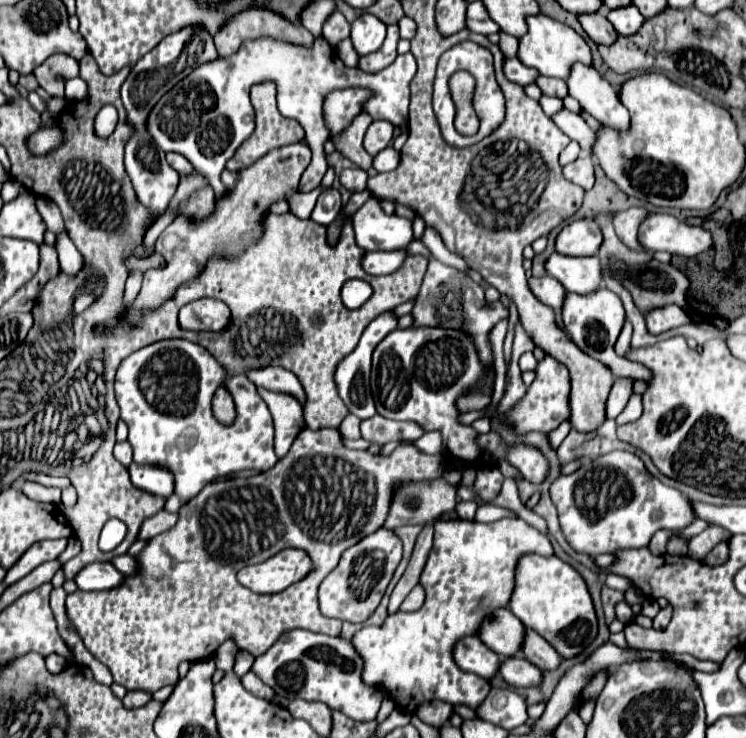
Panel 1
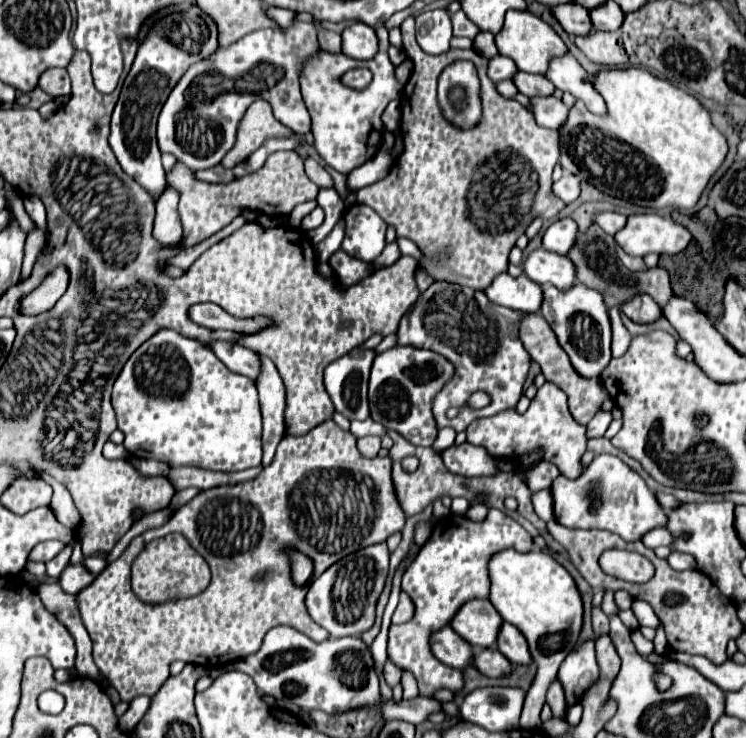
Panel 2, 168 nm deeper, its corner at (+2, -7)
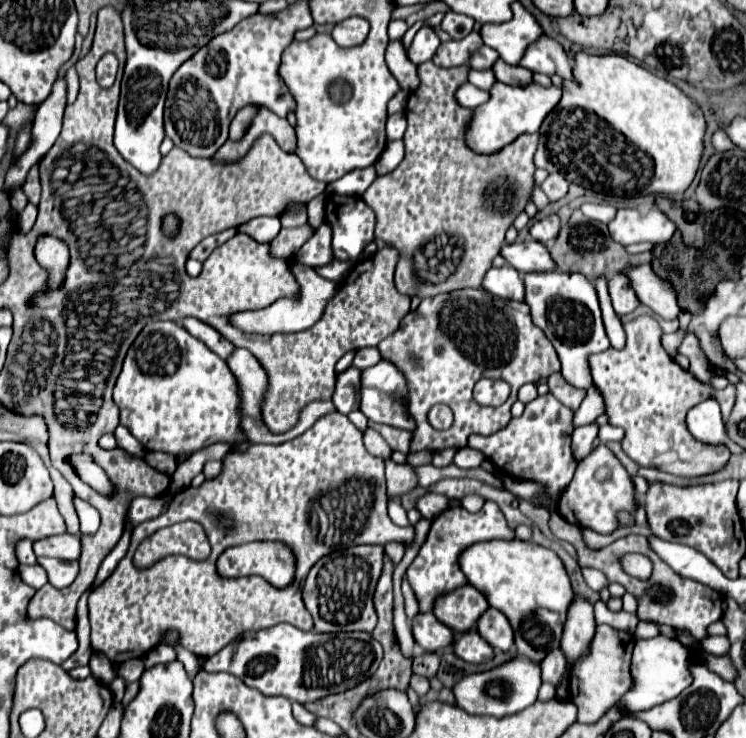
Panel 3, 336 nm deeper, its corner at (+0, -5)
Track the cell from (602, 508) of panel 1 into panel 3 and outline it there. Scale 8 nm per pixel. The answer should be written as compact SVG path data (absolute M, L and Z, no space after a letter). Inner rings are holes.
M599 443L599 445L577 465L577 471L575 471L575 475L573 475L573 481L571 481L571 485L565 489L565 493L563 493L561 501L559 501L559 509L557 509L557 511L559 511L559 515L565 517L567 521L571 521L571 523L575 523L575 525L579 525L579 527L591 527L593 531L603 533L603 535L613 533L613 531L617 529L617 513L619 513L619 511L629 511L629 513L635 511L635 489L633 489L633 481L631 481L629 473L625 471L625 467L621 465L621 461L619 461L603 443ZM565 499L567 499L569 507L571 507L569 517L565 517Z

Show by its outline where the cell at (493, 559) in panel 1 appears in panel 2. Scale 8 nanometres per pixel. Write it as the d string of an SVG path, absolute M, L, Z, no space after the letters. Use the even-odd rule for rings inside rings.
M489 509L487 519L481 523L475 523L463 515L449 515L435 523L431 539L427 539L417 559L405 571L403 591L413 599L417 609L411 621L389 627L387 655L399 669L415 675L421 697L433 697L437 689L459 693L465 687L463 673L449 669L433 655L429 637L449 625L463 603L471 599L489 599L489 561L495 553L505 549L515 549L519 553L529 553L533 549L533 537L507 513Z

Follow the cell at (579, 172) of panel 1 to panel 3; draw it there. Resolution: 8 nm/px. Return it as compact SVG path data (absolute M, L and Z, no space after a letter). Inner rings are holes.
M551 173L539 187L543 189L543 193L545 193L551 201L557 201L557 199L565 197L565 193L567 193L567 189L569 189L569 183L567 183L565 177L561 177L559 173Z

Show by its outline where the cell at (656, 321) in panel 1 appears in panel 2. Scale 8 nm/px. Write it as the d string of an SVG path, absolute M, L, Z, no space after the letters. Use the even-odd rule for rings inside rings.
M639 295L639 299L631 299L631 303L625 303L621 311L635 323L653 323L663 317L663 309L649 295Z

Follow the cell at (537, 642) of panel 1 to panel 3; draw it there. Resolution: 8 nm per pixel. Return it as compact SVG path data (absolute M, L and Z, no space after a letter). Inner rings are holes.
M487 609L477 619L477 631L495 649L509 651L511 645L513 645L511 625L505 621L505 615L503 613L497 613L497 609Z

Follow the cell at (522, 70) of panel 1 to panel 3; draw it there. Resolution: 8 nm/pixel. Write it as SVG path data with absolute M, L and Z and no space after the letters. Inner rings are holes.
M481 45L477 51L473 51L469 55L469 65L471 69L489 69L489 65L493 65L493 61L497 61L497 53L493 53L493 49L489 49L487 45Z

